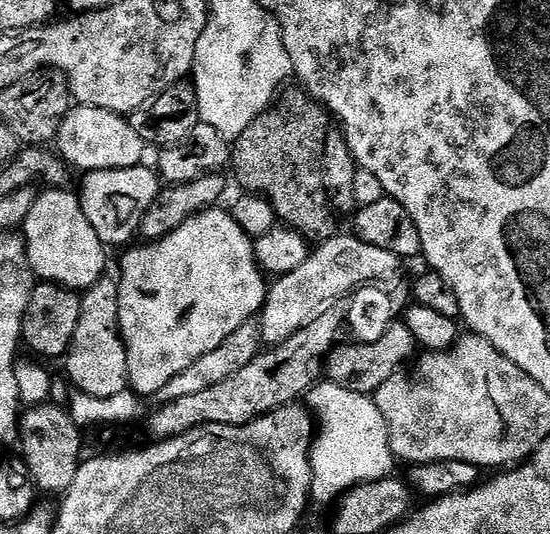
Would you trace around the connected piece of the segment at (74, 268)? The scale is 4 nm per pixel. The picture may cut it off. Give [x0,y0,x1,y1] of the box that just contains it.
[23,189,106,293]

